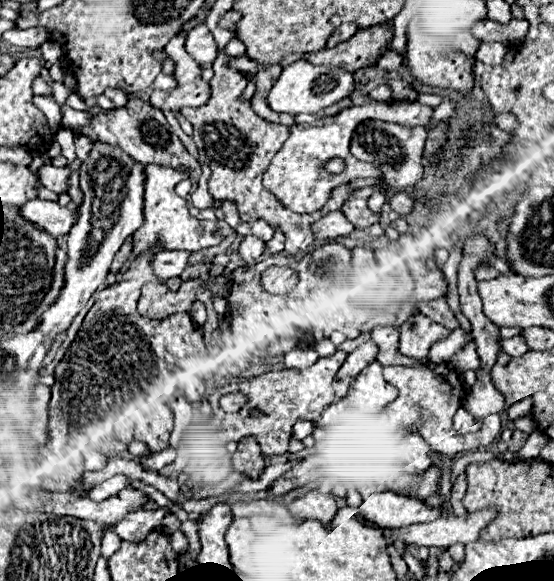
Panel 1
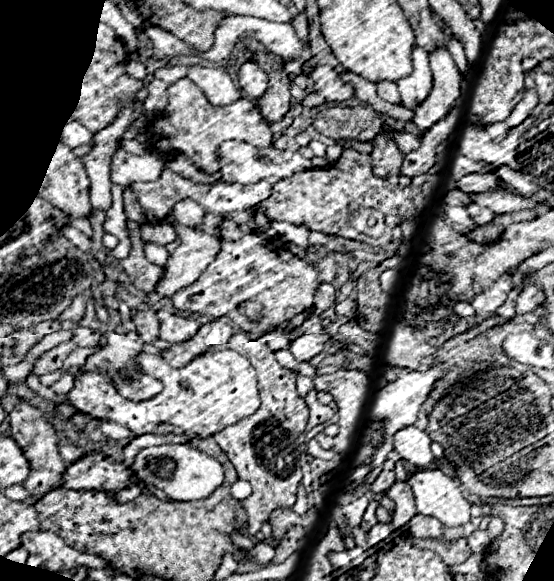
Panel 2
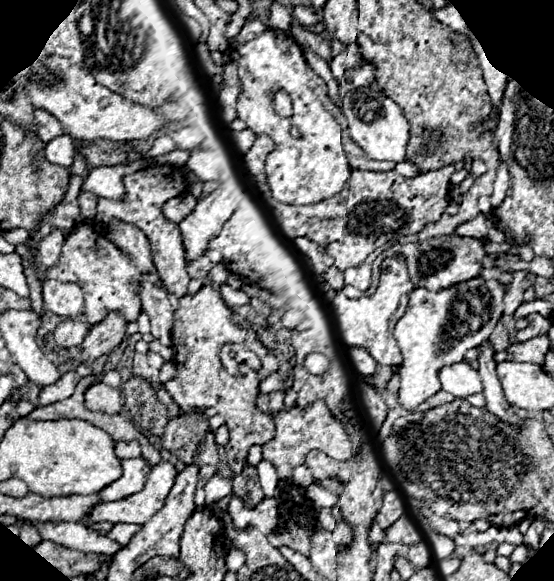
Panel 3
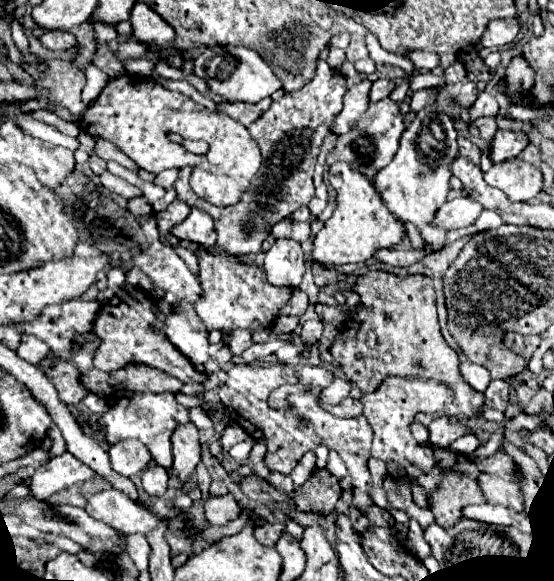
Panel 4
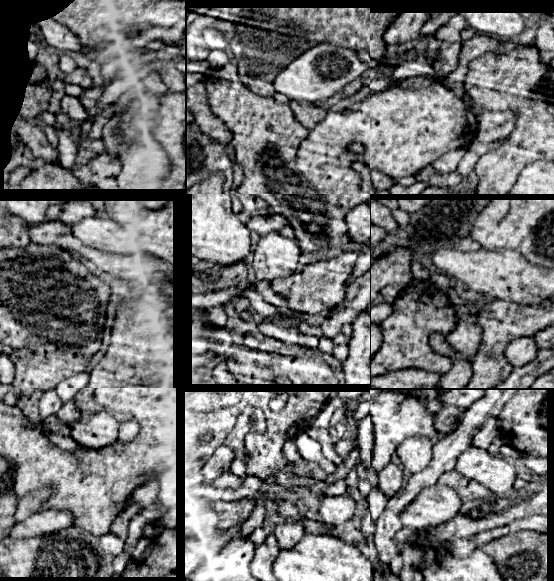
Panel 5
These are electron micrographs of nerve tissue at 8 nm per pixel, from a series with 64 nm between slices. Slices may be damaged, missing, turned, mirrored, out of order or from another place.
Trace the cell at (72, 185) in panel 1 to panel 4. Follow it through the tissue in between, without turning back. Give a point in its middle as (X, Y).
(467, 151)

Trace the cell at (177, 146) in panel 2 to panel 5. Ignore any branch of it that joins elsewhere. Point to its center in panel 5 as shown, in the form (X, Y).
(395, 416)

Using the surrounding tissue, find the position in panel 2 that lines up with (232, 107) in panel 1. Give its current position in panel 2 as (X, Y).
(255, 486)

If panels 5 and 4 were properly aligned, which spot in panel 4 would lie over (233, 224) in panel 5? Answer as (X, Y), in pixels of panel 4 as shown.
(325, 235)

